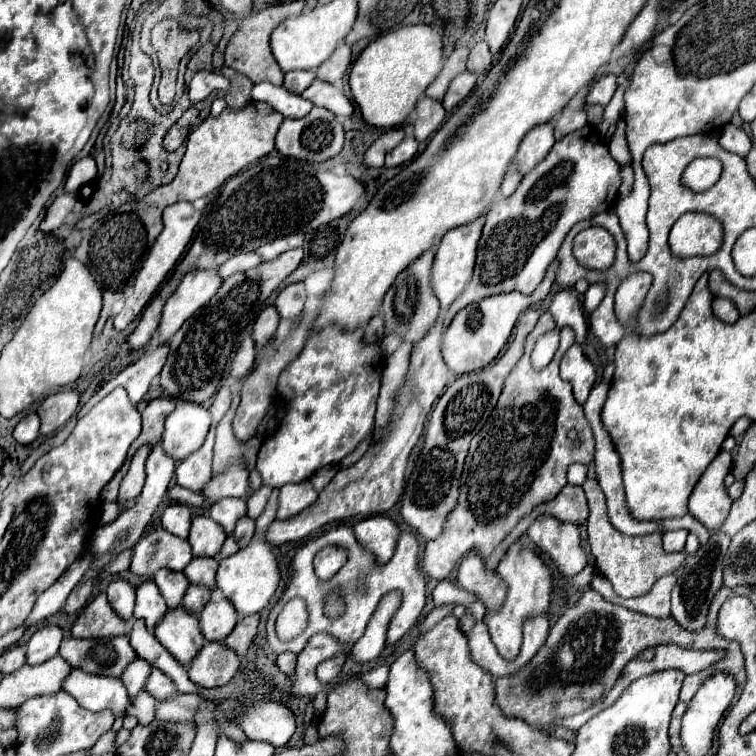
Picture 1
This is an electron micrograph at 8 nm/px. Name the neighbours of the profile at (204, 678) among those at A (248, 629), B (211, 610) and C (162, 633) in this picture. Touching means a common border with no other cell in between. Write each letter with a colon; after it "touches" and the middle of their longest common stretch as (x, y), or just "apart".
A: touches (231, 649)
B: touches (214, 640)
C: touches (196, 654)

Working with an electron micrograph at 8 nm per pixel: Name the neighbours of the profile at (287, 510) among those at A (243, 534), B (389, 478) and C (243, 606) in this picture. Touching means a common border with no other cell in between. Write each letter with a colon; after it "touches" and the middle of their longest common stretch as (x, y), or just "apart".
A: apart
B: touches (300, 511)
C: touches (278, 502)

